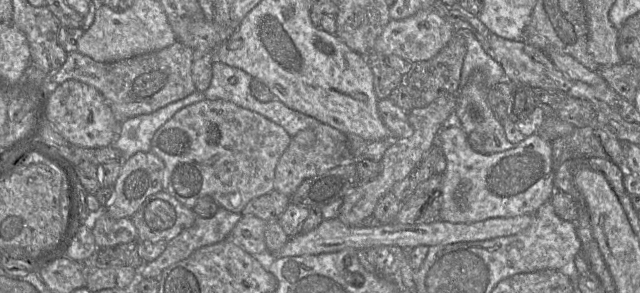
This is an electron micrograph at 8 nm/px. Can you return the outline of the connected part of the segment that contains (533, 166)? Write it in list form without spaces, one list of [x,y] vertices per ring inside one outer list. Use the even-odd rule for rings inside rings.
[[[455,124],[440,130],[435,145],[440,148],[447,163],[443,173],[439,214],[442,221],[466,223],[495,217],[508,218],[523,214],[534,214],[542,204],[550,201],[554,194],[555,169],[552,163],[552,145],[539,133],[525,137],[520,143],[506,151],[481,154],[472,149],[461,126]]]

